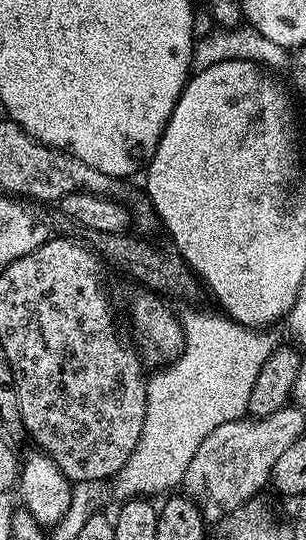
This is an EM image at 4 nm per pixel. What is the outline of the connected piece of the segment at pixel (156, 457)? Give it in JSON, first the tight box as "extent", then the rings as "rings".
{"extent":[116,311,276,496],"rings":[[[181,311],[180,321],[182,350],[173,361],[149,375],[144,428],[132,456],[128,456],[128,464],[116,476],[126,496],[165,495],[181,487],[196,448],[220,424],[235,422],[247,413],[253,384],[276,347],[266,335],[269,333],[242,326],[218,312]]]}

